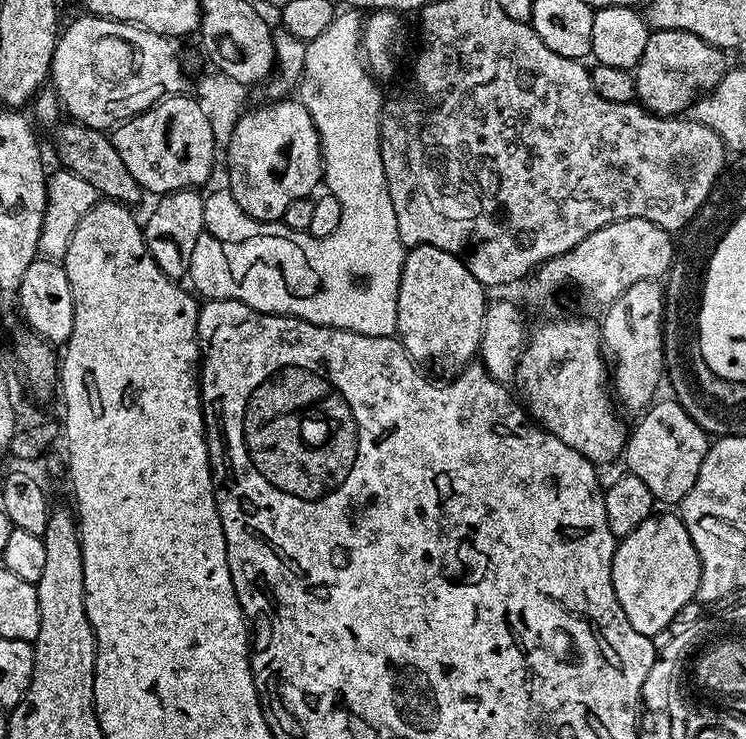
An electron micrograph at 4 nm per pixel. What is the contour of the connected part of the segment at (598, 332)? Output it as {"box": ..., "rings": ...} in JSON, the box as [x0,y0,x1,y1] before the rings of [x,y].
{"box":[515,316,630,466],"rings":[[[572,316],[569,320],[548,320],[545,324],[538,325],[533,332],[531,329],[524,351],[520,353],[520,360],[516,364],[515,384],[515,391],[529,417],[545,432],[566,442],[566,446],[576,451],[576,455],[585,456],[597,466],[621,459],[624,445],[628,443],[630,428],[620,421],[621,413],[609,388],[610,368],[602,347],[602,328],[597,321],[595,324],[592,320],[579,320]]]}

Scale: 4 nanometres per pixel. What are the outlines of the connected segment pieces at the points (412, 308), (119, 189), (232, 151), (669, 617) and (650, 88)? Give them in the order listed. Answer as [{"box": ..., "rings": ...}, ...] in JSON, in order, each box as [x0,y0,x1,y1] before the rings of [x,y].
[{"box":[396,244,486,362],"rings":[[[417,244],[409,247],[404,253],[404,265],[402,266],[402,274],[400,275],[400,285],[398,286],[398,322],[396,323],[396,336],[401,344],[404,345],[405,351],[409,357],[415,358],[417,361],[423,360],[452,360],[456,355],[460,355],[464,362],[471,361],[472,356],[481,351],[482,341],[484,338],[484,309],[486,307],[485,285],[478,282],[478,278],[474,278],[474,274],[470,274],[470,270],[466,270],[466,266],[454,254],[450,254],[446,250],[438,250],[438,246],[430,246],[429,244]]]},{"box":[55,123,145,206],"rings":[[[61,123],[55,129],[55,131],[57,130],[56,156],[60,159],[59,167],[63,171],[72,172],[78,178],[90,182],[90,186],[94,186],[96,193],[105,200],[115,200],[121,204],[136,206],[140,199],[145,199],[144,189],[140,187],[134,174],[130,174],[130,170],[126,170],[126,162],[122,162],[107,131],[91,128],[85,124],[67,123]]]},{"box":[226,98,324,222],"rings":[[[285,98],[264,102],[261,108],[249,107],[240,113],[234,126],[233,136],[226,147],[228,153],[228,181],[226,187],[232,193],[234,202],[242,206],[252,220],[276,222],[286,214],[290,202],[312,196],[321,187],[324,175],[324,159],[320,153],[318,130],[310,118],[308,108],[299,99]]]},{"box":[612,510,700,638],"rings":[[[664,510],[661,516],[646,518],[638,530],[619,537],[612,559],[612,581],[614,594],[638,634],[656,638],[663,628],[671,629],[678,610],[696,599],[700,581],[698,550],[694,550],[683,519],[675,511]]]},{"box":[634,30,730,117],"rings":[[[686,30],[653,31],[634,69],[636,100],[658,116],[679,117],[722,82],[730,69],[730,62],[724,56],[727,56],[725,49],[715,48],[698,38],[698,34],[690,34]]]}]

